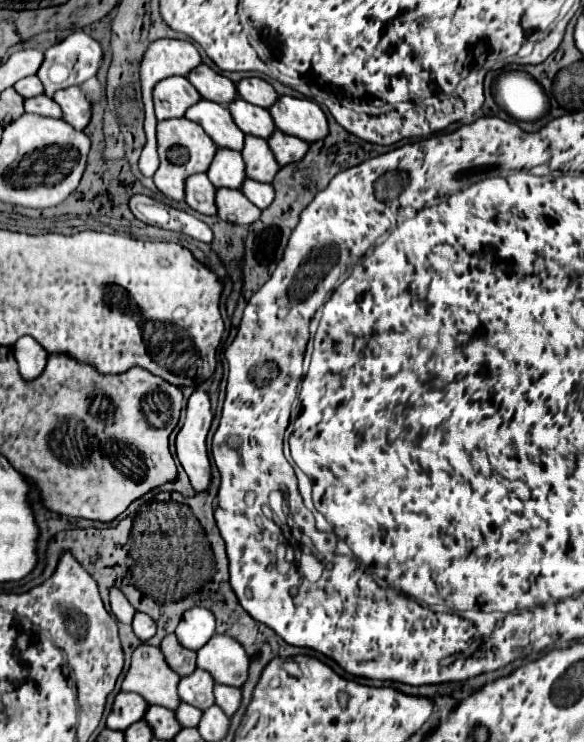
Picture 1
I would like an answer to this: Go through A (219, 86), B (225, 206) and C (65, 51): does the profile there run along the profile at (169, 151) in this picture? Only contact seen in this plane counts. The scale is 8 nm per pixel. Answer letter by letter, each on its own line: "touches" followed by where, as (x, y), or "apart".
A: apart
B: apart
C: apart

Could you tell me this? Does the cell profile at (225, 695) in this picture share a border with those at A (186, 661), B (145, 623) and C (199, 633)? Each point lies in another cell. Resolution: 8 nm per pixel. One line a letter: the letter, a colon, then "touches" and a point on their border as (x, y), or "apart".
A: apart
B: apart
C: apart

